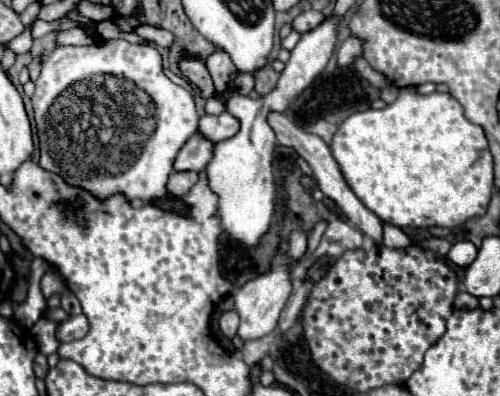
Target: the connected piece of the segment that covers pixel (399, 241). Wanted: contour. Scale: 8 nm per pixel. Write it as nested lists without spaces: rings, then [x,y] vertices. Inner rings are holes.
[[[383,223],[383,245],[393,247],[393,249],[403,249],[413,245],[413,237],[407,235],[401,227],[395,227],[391,223]]]

